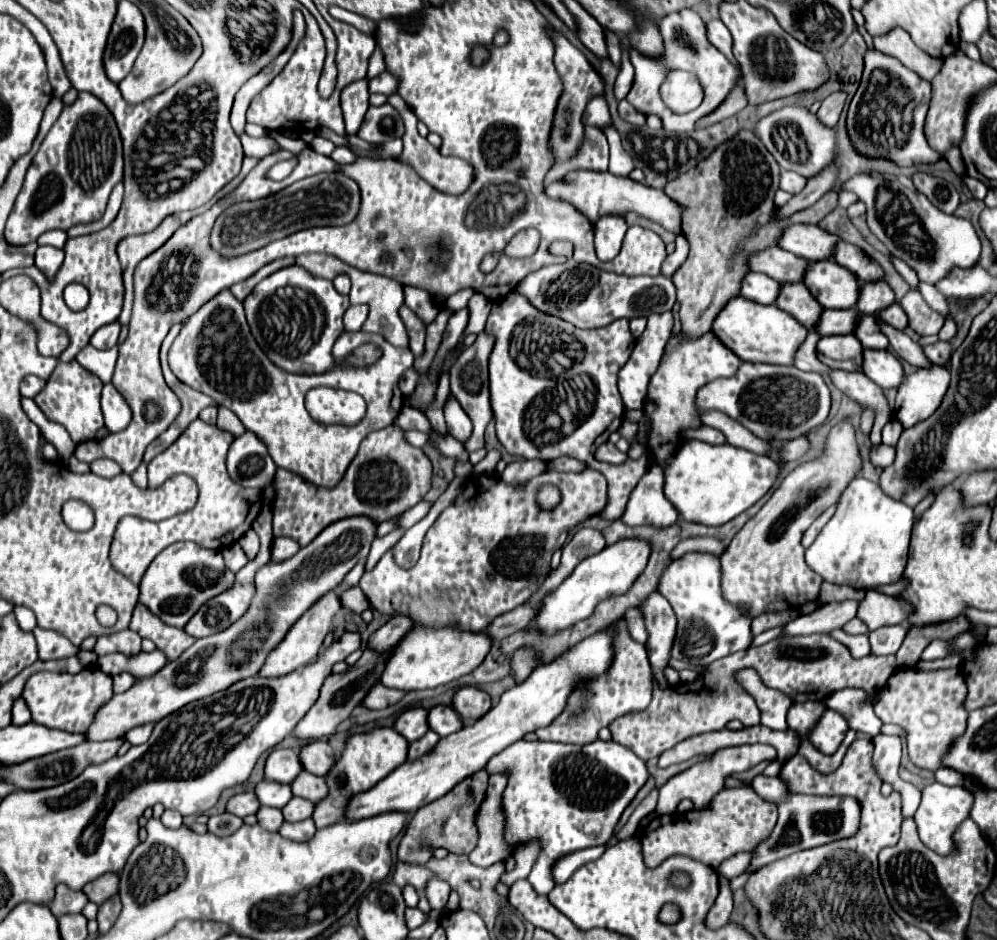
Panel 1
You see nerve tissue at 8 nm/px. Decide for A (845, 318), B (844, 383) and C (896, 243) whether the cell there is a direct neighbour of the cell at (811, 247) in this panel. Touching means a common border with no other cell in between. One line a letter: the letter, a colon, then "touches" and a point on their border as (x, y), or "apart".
A: apart
B: apart
C: apart

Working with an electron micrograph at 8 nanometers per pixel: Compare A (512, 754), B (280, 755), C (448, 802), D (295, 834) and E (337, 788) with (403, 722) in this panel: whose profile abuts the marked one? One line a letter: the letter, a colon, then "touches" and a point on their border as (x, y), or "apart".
A: apart
B: apart
C: apart
D: apart
E: touches (401, 735)

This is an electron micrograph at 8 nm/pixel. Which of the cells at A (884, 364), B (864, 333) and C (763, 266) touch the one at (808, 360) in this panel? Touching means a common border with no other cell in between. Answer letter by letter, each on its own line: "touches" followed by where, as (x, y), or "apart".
A: apart
B: apart
C: apart

